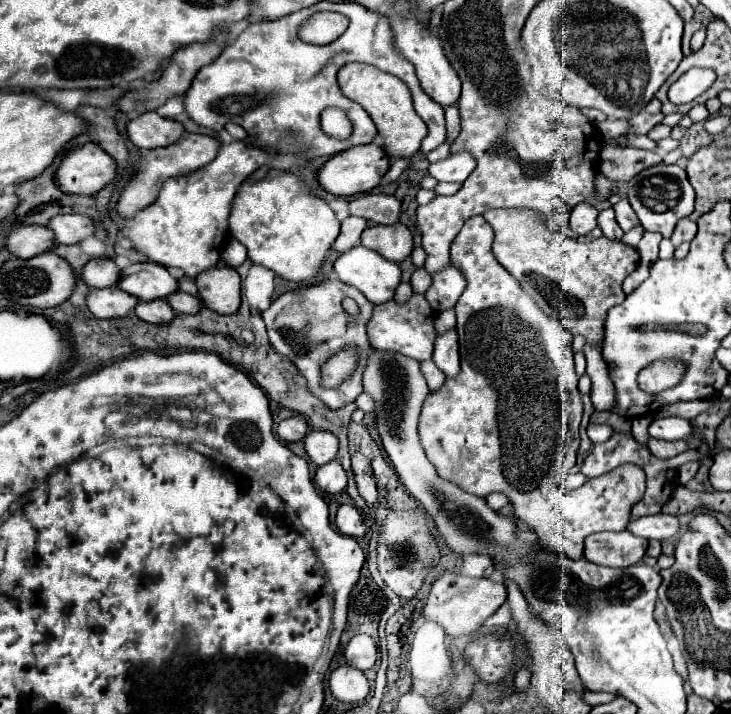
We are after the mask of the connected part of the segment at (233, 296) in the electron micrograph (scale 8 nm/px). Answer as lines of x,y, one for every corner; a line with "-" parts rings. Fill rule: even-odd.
216,265
196,277
204,307
230,315
240,309
240,275
228,265

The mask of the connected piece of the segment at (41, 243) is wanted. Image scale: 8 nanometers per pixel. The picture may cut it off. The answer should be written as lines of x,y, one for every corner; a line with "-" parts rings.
38,225
18,227
6,239
6,249
20,259
32,259
36,255
52,251
54,245
56,239
50,227
38,227

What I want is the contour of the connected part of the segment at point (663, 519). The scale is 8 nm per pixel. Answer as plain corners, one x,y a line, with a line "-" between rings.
658,513
658,515
650,515
650,517
640,517
640,519
634,519
630,525
628,525
628,531
638,535
638,537
644,537
644,539
668,539
672,535
678,533
678,517
674,515
666,515
666,513

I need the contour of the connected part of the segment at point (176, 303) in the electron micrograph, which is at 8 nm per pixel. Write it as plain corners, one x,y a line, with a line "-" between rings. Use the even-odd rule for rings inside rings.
182,291
172,293
166,301
168,301
170,307
172,307
176,313
180,313
180,315
196,315
196,311
202,309
202,303
200,303
198,297
188,295
188,293
182,293

